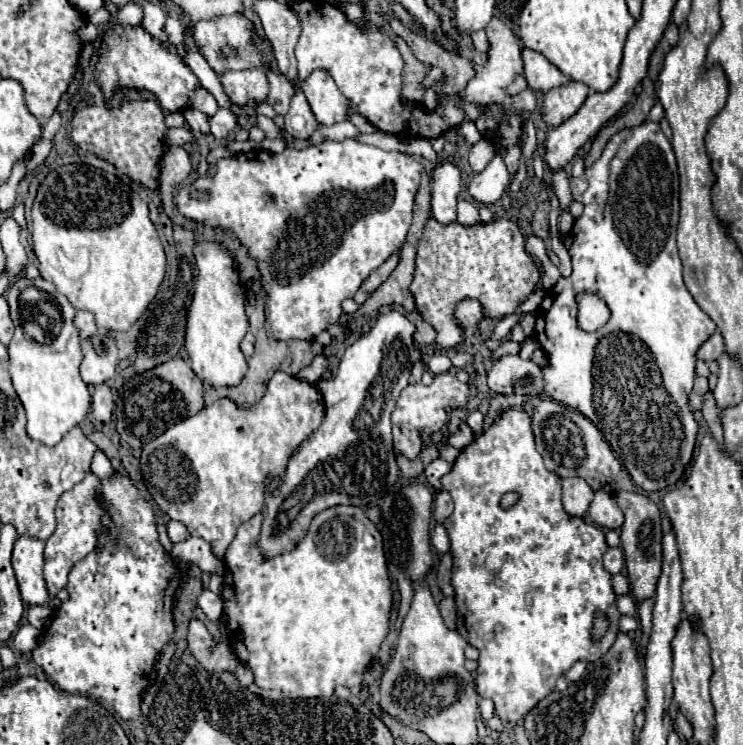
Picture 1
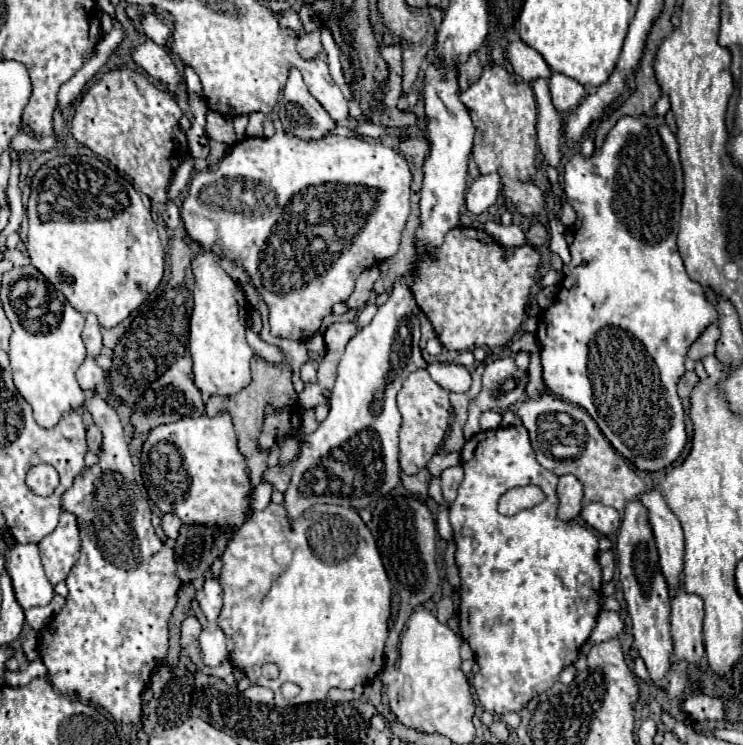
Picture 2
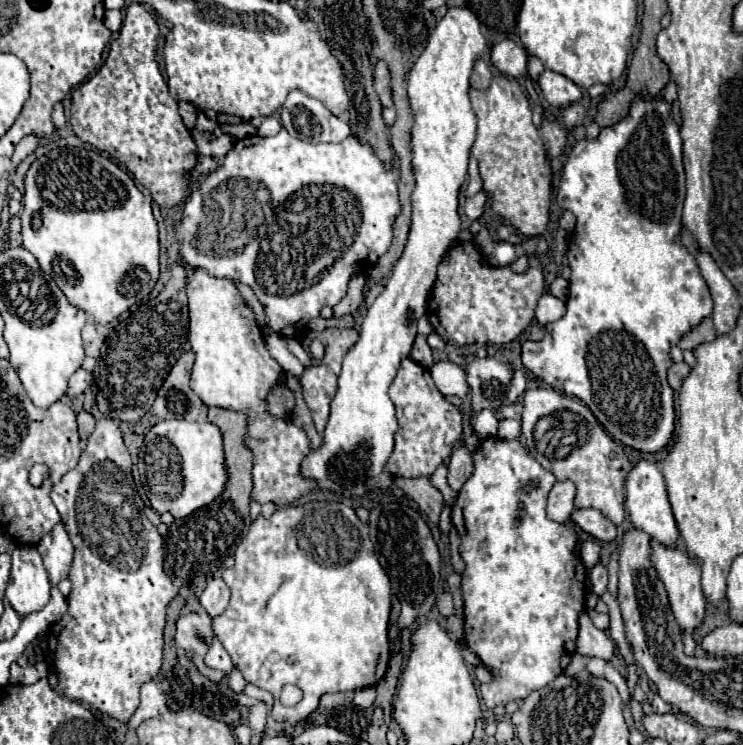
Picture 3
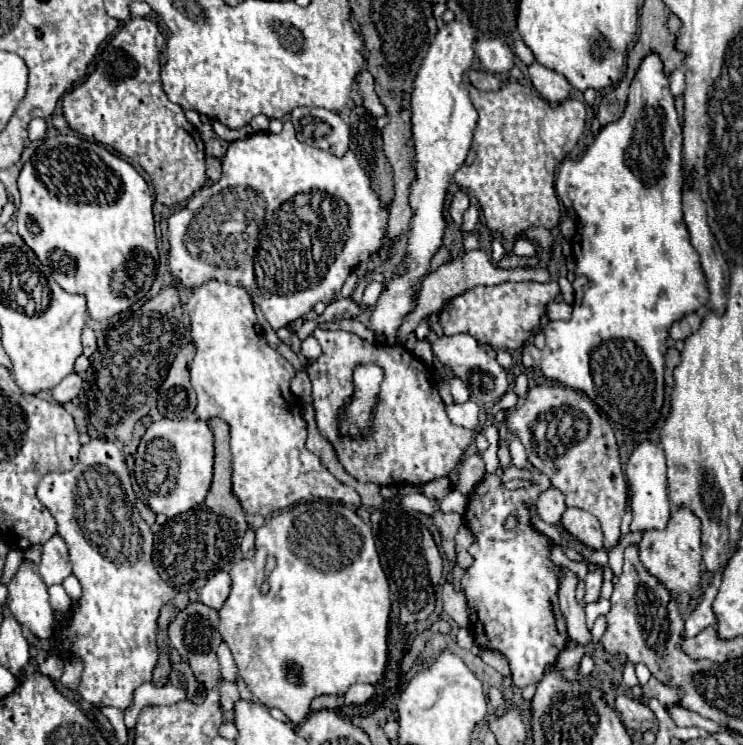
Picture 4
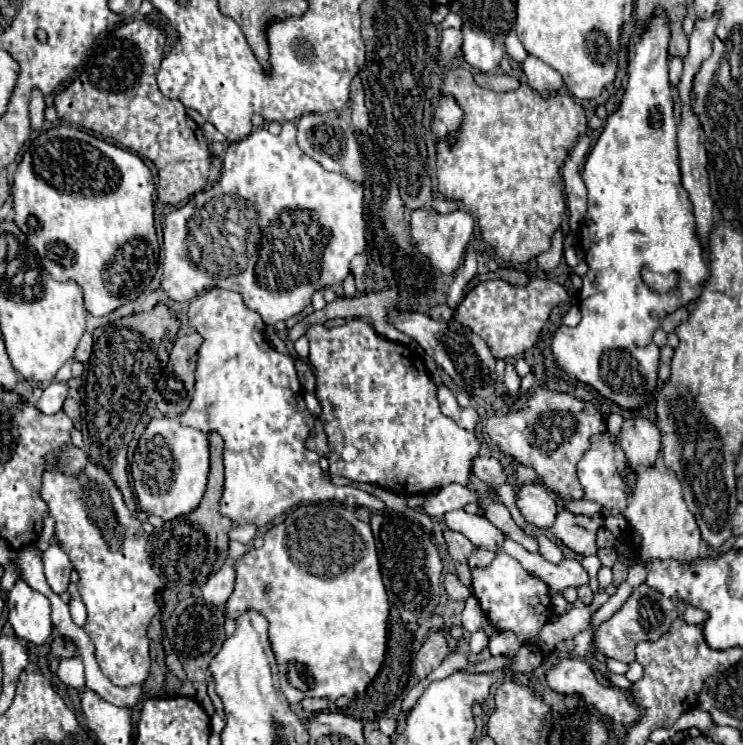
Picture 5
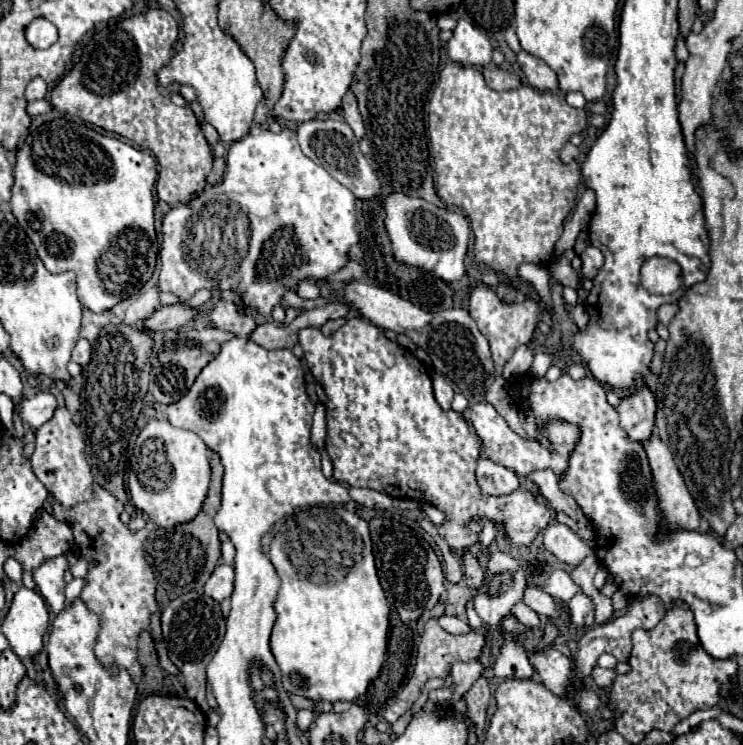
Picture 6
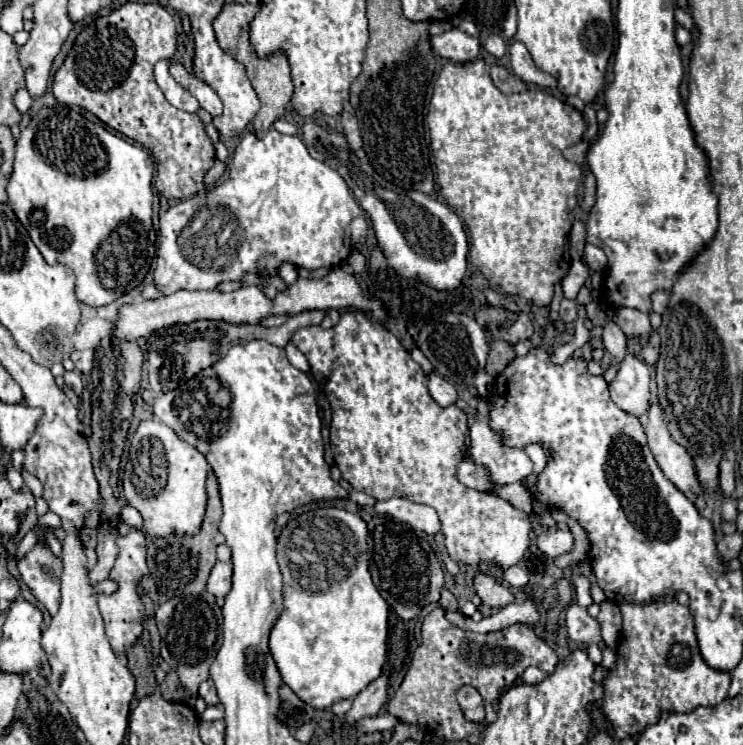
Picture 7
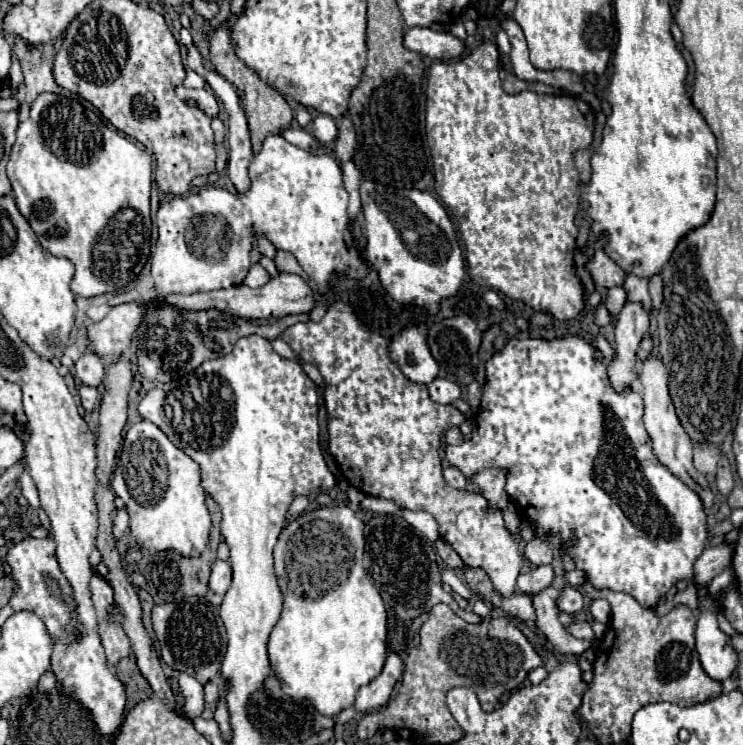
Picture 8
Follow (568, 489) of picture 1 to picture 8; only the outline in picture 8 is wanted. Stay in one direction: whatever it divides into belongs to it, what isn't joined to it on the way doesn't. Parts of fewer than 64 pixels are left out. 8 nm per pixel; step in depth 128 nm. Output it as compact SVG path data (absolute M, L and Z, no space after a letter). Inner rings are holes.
M336 300L328 306L326 316L320 322L300 322L284 330L282 340L304 360L316 364L324 378L324 400L328 410L328 448L336 458L338 466L344 470L344 478L350 486L356 486L368 496L388 498L410 510L424 510L434 514L440 524L440 536L452 546L452 550L462 558L468 568L482 568L490 576L494 588L502 596L516 592L516 578L524 564L518 548L518 540L512 530L506 528L502 512L496 508L492 512L490 502L470 490L452 488L442 476L440 446L442 438L452 426L462 426L464 416L452 404L436 404L428 396L426 384L408 380L398 364L388 356L390 340L370 332L362 320L356 316L352 306Z

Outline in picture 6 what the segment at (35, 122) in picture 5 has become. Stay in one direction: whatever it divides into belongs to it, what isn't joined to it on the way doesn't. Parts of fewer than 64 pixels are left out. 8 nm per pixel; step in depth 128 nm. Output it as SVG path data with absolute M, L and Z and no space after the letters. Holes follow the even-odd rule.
M34 78L34 80L26 86L26 100L28 100L28 102L42 100L42 98L46 98L46 94L48 94L48 86L46 86L46 82L40 80L40 78Z

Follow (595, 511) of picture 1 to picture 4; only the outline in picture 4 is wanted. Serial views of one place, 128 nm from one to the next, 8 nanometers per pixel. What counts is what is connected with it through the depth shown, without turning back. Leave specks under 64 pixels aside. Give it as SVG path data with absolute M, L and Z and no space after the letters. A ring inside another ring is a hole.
M568 508L562 516L562 526L572 536L576 536L578 540L582 540L586 546L594 550L600 550L604 546L604 534L600 522L590 512L584 512L580 508Z

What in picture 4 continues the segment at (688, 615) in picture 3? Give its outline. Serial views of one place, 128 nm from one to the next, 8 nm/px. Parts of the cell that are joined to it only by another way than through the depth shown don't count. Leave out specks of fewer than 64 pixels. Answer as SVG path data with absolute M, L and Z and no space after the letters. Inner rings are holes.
M688 508L672 510L672 518L664 530L648 530L642 534L640 560L650 574L654 574L672 596L686 594L690 602L696 602L702 594L702 546L700 546L700 520L688 512Z

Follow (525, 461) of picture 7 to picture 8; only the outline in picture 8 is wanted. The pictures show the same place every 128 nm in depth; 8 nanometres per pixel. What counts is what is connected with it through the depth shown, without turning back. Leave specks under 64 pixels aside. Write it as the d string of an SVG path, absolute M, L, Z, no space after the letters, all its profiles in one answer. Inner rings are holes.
M482 468L476 474L476 482L484 492L484 498L500 510L506 508L508 504L508 494L506 494L506 480L510 476L510 468Z

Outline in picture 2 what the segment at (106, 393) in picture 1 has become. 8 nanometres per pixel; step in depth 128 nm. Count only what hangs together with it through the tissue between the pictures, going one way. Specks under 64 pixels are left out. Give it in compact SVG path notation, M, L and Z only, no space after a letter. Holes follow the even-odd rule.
M98 394L86 402L86 408L104 436L100 464L86 468L74 480L74 486L62 496L62 508L80 520L82 552L88 562L86 566L74 566L74 570L70 570L66 578L70 594L64 608L48 624L48 630L40 634L40 656L56 690L106 708L120 724L138 724L142 716L142 692L150 684L152 670L164 662L168 652L168 620L182 582L176 574L174 550L154 534L150 524L152 510L136 486L132 458L116 410Z

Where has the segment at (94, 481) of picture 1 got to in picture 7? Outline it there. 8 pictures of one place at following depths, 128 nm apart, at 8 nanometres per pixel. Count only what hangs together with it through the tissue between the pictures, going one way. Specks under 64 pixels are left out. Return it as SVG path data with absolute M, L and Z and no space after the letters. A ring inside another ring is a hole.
M38 542L34 550L18 562L18 570L36 600L46 606L48 612L58 612L62 562L44 546L44 542Z

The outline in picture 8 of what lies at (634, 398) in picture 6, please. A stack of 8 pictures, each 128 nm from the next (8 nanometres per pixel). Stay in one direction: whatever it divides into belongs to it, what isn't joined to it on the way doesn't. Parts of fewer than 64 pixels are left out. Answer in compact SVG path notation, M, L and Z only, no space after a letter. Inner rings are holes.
M626 304L616 322L616 354L606 364L606 374L616 392L622 392L638 380L636 350L648 330L648 314L640 304Z

